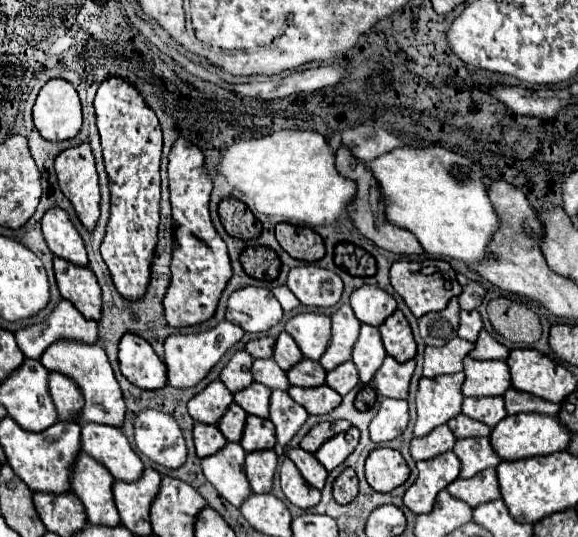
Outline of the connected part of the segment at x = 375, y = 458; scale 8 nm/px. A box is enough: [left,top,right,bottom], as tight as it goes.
[366,448,410,492]

